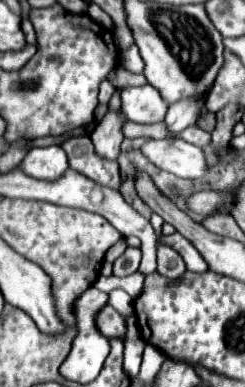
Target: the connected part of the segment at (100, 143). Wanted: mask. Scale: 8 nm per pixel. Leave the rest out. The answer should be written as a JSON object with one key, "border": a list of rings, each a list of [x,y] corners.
{"border":[[[107,112],[103,116],[103,120],[99,122],[99,126],[91,132],[91,140],[93,140],[95,152],[99,158],[105,158],[105,160],[117,160],[119,158],[121,142],[123,142],[123,134],[121,134],[123,122],[125,122],[123,112],[121,114]]]}

